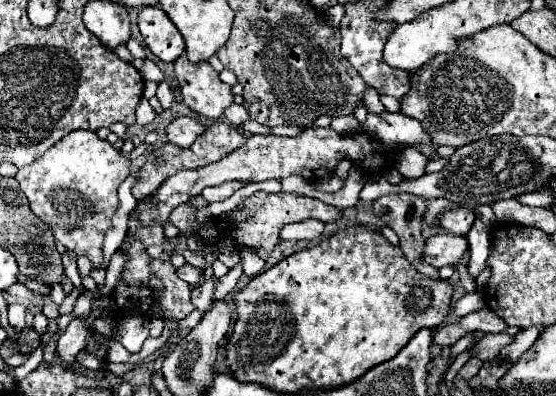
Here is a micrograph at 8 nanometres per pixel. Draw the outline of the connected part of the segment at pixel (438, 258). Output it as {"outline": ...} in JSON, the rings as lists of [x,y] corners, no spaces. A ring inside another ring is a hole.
{"outline":[[[439,233],[427,239],[425,245],[425,261],[431,263],[433,267],[445,267],[445,265],[455,265],[463,257],[463,253],[469,249],[469,243],[461,235],[451,235],[451,233]]]}

